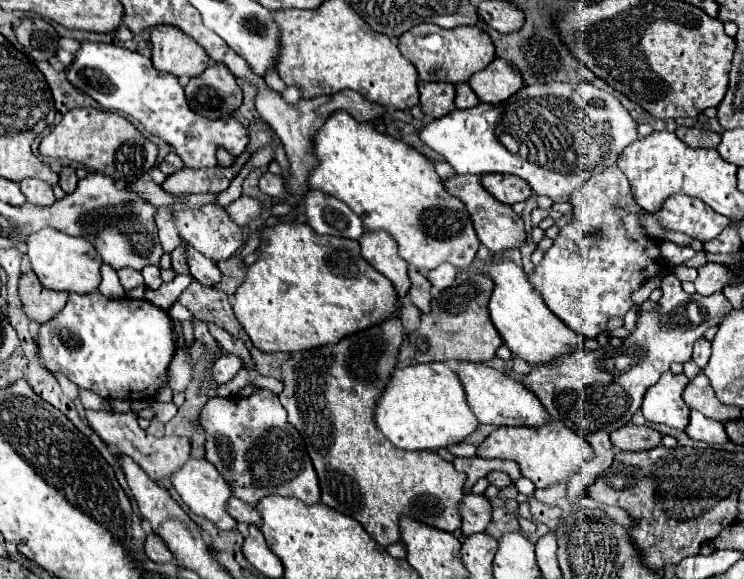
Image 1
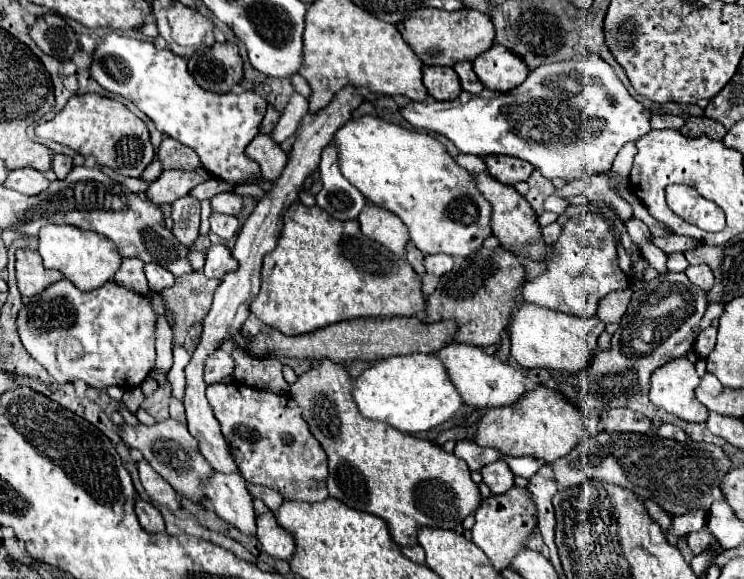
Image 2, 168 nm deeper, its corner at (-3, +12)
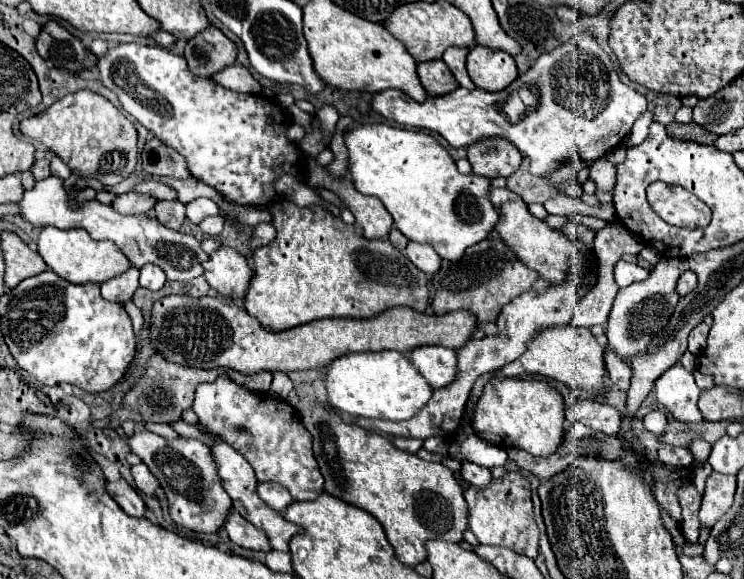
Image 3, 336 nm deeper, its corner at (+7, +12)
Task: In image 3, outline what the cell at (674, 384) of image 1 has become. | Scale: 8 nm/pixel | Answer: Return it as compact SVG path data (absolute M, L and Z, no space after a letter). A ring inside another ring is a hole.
M676 364L666 370L654 384L654 394L660 404L680 422L702 422L702 414L698 410L700 388L694 382L694 376L682 366Z

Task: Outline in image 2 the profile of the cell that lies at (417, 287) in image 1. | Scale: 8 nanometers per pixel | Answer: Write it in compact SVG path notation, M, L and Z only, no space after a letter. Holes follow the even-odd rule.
M412 242L406 246L406 260L416 268L416 274L418 274L418 278L422 280L422 276L426 274L426 268L424 268L424 254L422 254Z

